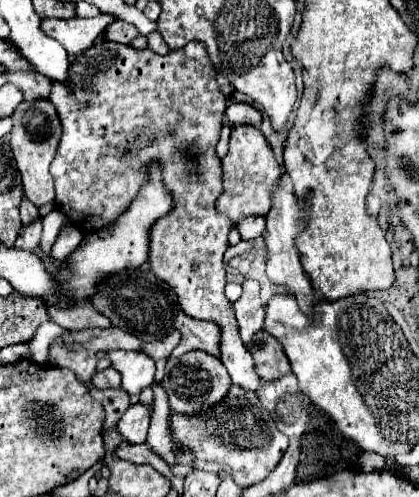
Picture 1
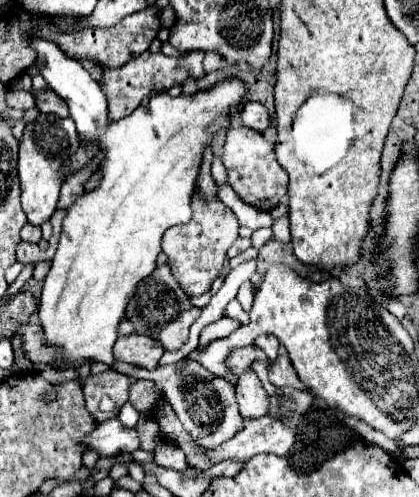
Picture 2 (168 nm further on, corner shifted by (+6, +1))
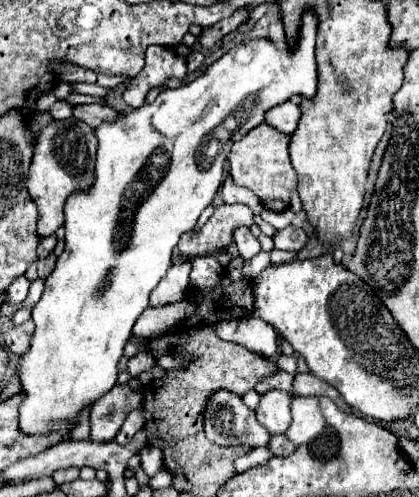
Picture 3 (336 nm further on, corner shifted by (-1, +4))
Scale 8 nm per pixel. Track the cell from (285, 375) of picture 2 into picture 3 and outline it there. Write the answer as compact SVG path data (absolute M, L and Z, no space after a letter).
M299 358L297 362L299 362L299 374L295 376L295 382L293 382L293 388L295 388L297 396L327 396L339 408L347 406L345 400L339 396L339 392L335 388L331 388L331 384L327 384L325 380L319 380L317 376L311 376L303 358Z

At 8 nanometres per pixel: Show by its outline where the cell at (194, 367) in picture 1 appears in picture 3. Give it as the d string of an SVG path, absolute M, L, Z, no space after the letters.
M219 390L211 396L205 410L205 434L219 446L233 446L235 442L255 446L267 446L271 434L255 420L245 402L233 392Z

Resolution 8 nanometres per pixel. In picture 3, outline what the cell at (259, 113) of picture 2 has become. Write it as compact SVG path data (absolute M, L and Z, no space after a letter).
M285 102L285 104L271 108L265 114L265 122L283 134L291 134L291 132L295 132L295 126L299 124L299 116L301 116L299 104Z

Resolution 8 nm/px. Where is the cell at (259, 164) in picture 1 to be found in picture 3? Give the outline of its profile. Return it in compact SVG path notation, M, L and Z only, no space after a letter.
M259 124L257 128L249 130L239 142L233 144L229 154L229 172L233 176L233 182L237 186L249 188L263 206L269 210L281 212L289 208L291 192L297 188L297 172L291 166L289 160L289 136L271 128L269 124Z

